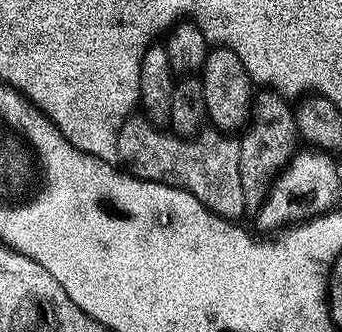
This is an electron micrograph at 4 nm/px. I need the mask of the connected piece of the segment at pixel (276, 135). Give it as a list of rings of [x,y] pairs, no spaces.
[[[256,91],[253,96],[250,121],[239,140],[239,169],[241,170],[241,191],[245,194],[245,209],[258,210],[262,207],[275,180],[296,156],[295,144],[299,143],[294,107],[278,92]]]

